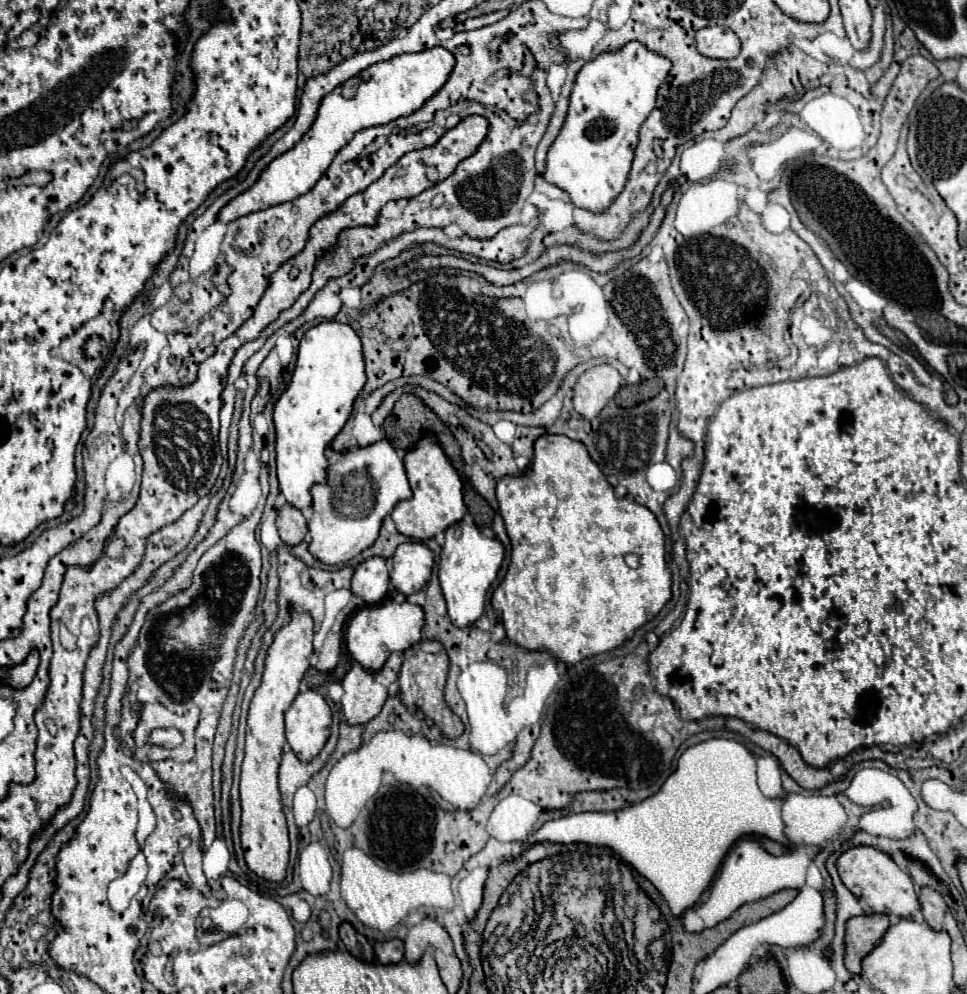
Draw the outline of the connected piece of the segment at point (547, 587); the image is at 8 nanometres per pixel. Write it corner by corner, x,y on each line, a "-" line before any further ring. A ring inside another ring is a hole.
543,435
537,439
535,443
535,459
529,467
529,473
523,477
505,477
497,481
497,501
499,501
499,509
501,509
501,517
505,521
511,545
513,545
513,553
511,553
511,563
507,569
507,575
503,579
503,583
495,589
491,605
495,609
495,613
499,615
499,621
505,627
507,639
525,649
525,651
549,651
549,655
565,665
577,665
587,657
599,655
599,653
607,653
615,647
621,647
627,639
631,639
635,635
635,631
639,627
643,627
645,623
649,623
653,617
659,615
659,611
663,609
663,605
671,599
671,571
667,569
665,563
665,539
663,539
663,531
655,519
655,515
647,509
641,507
639,503
635,503
629,497
615,497
613,487
609,487
605,475
601,473
601,469
589,459
589,453
585,451
583,443
577,443
573,439
565,439
565,435
-
627,555
637,555
639,557
639,567
629,567
625,563

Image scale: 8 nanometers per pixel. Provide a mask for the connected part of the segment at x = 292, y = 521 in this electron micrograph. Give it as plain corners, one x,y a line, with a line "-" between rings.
285,505
281,509
277,509
277,529
281,535
281,541
289,547
299,545
305,535
307,535
307,519
303,517
303,513
291,505

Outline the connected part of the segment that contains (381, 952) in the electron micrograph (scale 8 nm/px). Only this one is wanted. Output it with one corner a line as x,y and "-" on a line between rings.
393,939
375,945
375,955
381,965
395,965
403,961
403,941

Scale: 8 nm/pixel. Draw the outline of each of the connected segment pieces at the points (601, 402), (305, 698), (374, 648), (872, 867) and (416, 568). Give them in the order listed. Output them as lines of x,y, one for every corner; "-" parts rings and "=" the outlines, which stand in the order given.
597,365
585,371
573,389
575,411
585,419
597,417
601,409
615,399
621,383
619,371
611,365
=
317,691
299,693
285,713
285,735
299,761
315,759
331,735
331,709
=
385,601
379,605
363,607
353,615
353,619
347,625
345,643
351,657
367,671
379,671
391,653
403,653
405,649
417,645
421,641
421,629
423,629
423,609
417,605
395,603
=
853,847
843,853
837,861
837,871
845,887
859,899
863,899
875,913
889,917
905,917
913,919
921,911
921,903
915,891
911,877
899,869
899,865
891,859
891,855
875,849
875,847
=
421,541
401,543
391,561
393,561
391,583
405,597
421,591
431,579
433,553

